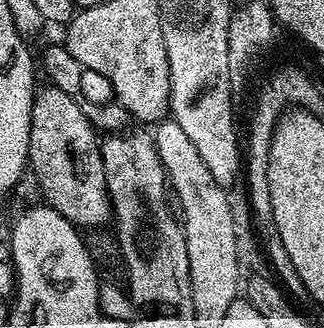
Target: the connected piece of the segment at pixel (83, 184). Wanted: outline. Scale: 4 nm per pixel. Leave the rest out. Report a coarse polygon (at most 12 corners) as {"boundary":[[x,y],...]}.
{"boundary":[[36,89],[28,167],[81,230],[111,220],[99,132],[80,99]]}

